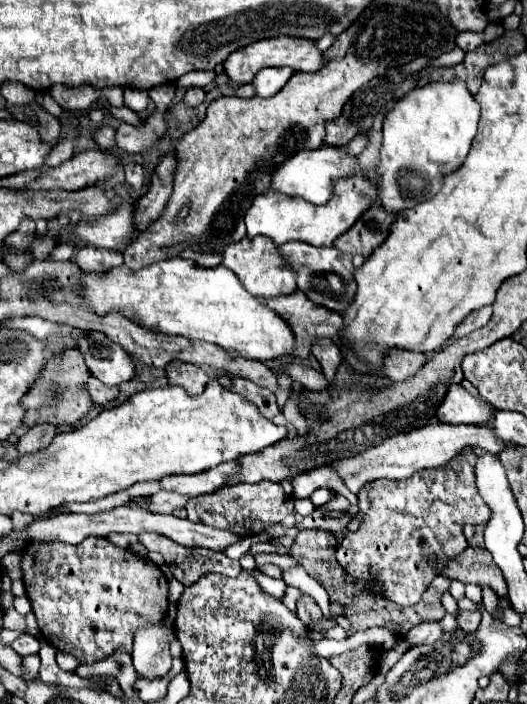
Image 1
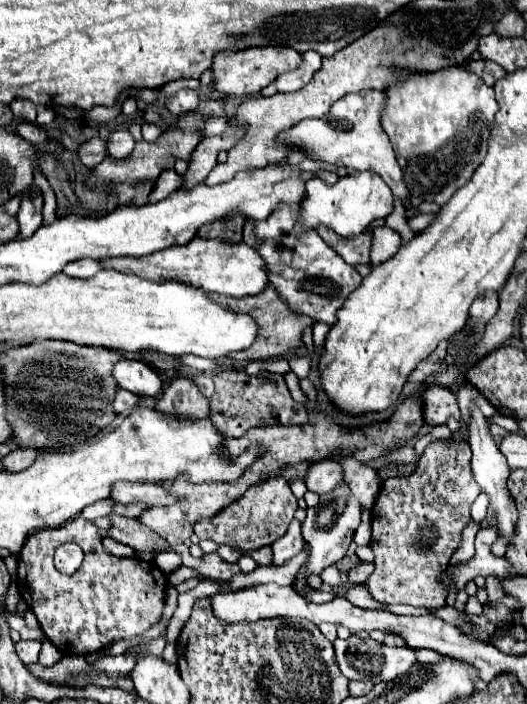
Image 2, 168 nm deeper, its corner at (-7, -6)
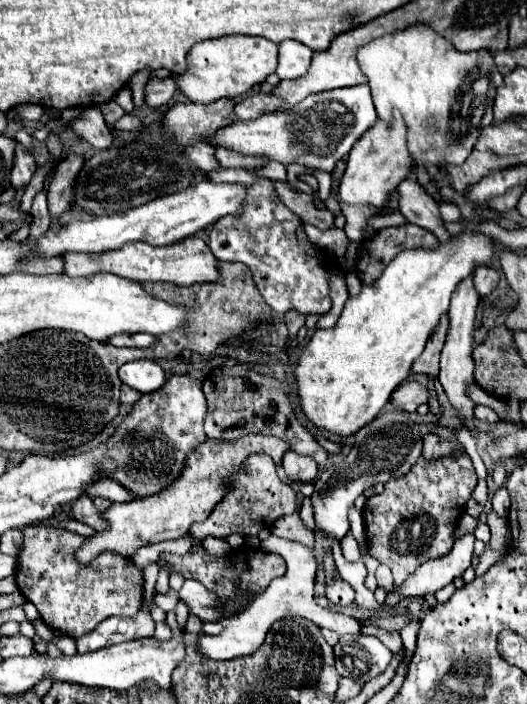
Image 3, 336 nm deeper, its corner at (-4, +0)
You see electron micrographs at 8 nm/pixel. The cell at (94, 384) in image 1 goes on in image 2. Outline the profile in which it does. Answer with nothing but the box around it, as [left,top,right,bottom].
[113,389,139,415]

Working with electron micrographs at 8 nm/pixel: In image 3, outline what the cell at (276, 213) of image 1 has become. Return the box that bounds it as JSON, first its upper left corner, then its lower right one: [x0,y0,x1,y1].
[340,111,412,209]

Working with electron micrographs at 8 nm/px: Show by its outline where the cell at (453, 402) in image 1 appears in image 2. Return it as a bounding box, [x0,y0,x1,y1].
[421,385,461,425]

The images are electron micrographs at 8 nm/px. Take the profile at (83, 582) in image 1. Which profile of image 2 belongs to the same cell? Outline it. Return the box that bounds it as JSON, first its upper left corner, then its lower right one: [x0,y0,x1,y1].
[17,517,165,655]

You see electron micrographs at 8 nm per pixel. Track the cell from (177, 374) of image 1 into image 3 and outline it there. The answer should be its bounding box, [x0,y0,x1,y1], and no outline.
[108,375,206,497]

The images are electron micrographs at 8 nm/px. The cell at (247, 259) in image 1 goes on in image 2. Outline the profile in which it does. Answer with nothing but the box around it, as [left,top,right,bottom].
[103,237,267,297]

